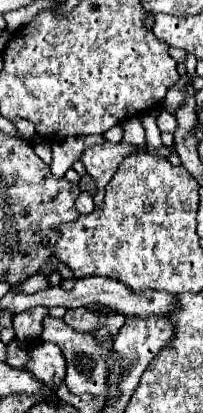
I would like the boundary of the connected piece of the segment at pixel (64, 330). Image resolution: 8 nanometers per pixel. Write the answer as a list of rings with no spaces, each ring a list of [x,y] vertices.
[[[46,316],[44,322],[42,322],[42,334],[40,338],[44,342],[54,342],[62,348],[66,360],[68,360],[68,372],[66,372],[66,386],[72,394],[94,394],[94,396],[104,396],[106,394],[106,376],[108,376],[108,370],[106,370],[106,364],[104,364],[104,350],[94,342],[92,334],[86,334],[86,332],[76,332],[74,328],[70,328],[64,320],[58,320],[58,318],[52,318],[52,316]]]

